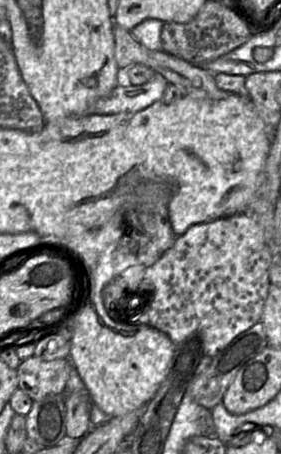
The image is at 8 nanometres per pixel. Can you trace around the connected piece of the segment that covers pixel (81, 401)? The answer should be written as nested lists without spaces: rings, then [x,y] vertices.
[[[72,365],[67,381],[65,395],[66,404],[66,436],[83,438],[96,427],[90,419],[92,400],[77,369]]]

